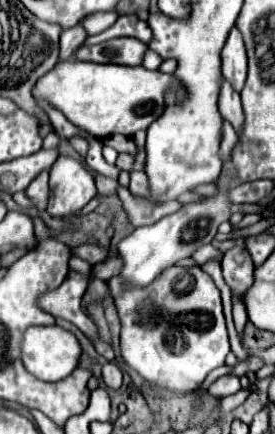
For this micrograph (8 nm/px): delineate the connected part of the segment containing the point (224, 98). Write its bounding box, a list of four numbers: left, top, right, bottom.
[219,79,243,131]

